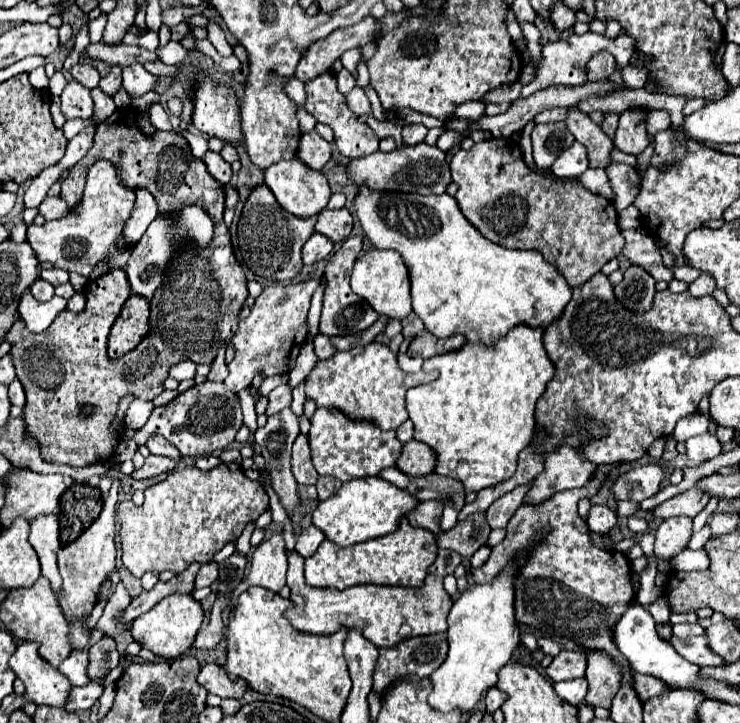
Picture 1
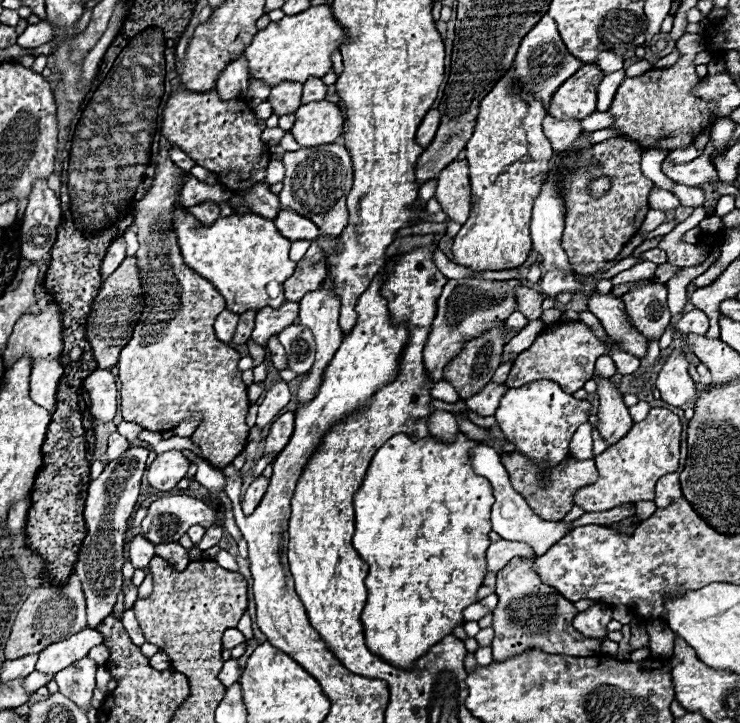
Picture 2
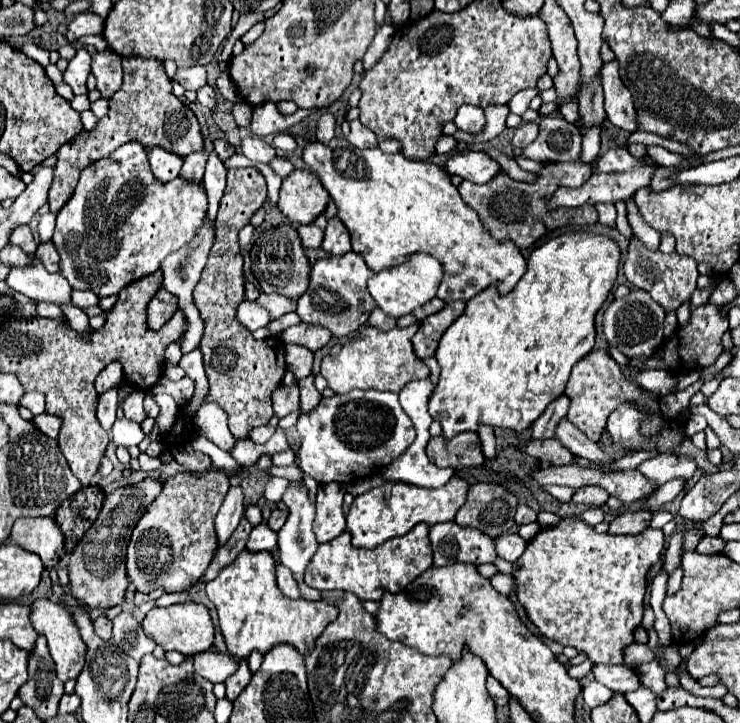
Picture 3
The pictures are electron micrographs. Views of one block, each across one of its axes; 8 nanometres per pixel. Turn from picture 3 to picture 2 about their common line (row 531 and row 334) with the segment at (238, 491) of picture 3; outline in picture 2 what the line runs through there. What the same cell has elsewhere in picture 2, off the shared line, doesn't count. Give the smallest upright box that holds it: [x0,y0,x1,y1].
[214,310,238,344]

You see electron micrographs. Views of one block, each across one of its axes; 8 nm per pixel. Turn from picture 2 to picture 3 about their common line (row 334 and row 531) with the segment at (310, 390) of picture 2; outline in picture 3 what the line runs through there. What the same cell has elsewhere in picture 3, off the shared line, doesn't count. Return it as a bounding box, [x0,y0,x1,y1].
[314,482,346,544]

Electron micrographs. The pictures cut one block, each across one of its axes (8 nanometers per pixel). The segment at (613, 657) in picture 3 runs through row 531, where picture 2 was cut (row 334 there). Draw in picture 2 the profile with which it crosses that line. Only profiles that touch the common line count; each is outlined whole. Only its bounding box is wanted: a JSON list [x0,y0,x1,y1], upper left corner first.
[506,280,670,394]

